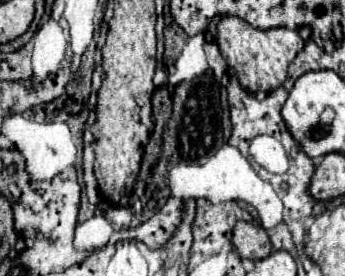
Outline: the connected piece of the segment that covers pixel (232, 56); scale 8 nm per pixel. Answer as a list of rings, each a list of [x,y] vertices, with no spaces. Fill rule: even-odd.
[[[225,16],[217,24],[217,46],[225,62],[235,70],[239,84],[247,92],[269,92],[277,90],[287,78],[287,66],[303,50],[305,42],[295,30],[273,28],[273,30],[255,30],[237,16]]]

